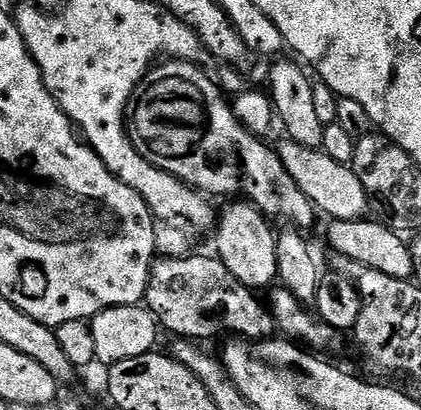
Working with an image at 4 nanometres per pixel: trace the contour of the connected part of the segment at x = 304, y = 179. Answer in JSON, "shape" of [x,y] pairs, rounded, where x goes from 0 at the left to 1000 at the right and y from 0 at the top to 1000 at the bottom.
{"shape":[[[684,339],[656,346],[653,361],[672,407],[682,407],[682,427],[691,427],[691,437],[701,437],[701,456],[739,485],[755,522],[774,520],[774,532],[796,539],[855,539],[874,522],[867,517],[881,510],[881,493],[836,402],[796,398],[796,388],[786,388],[770,363],[720,359]]]}

